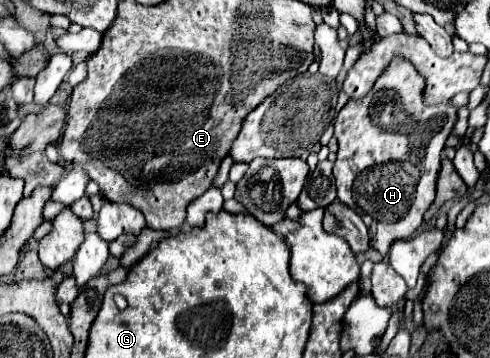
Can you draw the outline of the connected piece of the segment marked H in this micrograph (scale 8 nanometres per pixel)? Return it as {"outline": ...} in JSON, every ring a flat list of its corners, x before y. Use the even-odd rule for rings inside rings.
{"outline":[[392,60,384,78,376,82,376,92,364,96,364,100,350,100,340,114,336,116,334,136,338,138,340,150,334,162,334,178,338,188,338,200,350,206,368,226,370,232,370,248,378,250,384,258,388,256,388,248,394,240,410,238,414,230,422,224,424,212,434,202,434,188,436,188,436,170,440,168,442,148,446,138,452,132,456,122,456,108,454,106,426,106,422,100,424,78,408,64,406,60],[422,126,422,140,416,140,416,132],[388,162,396,162,394,168,386,168],[384,164,384,170,368,170,374,166]]}

